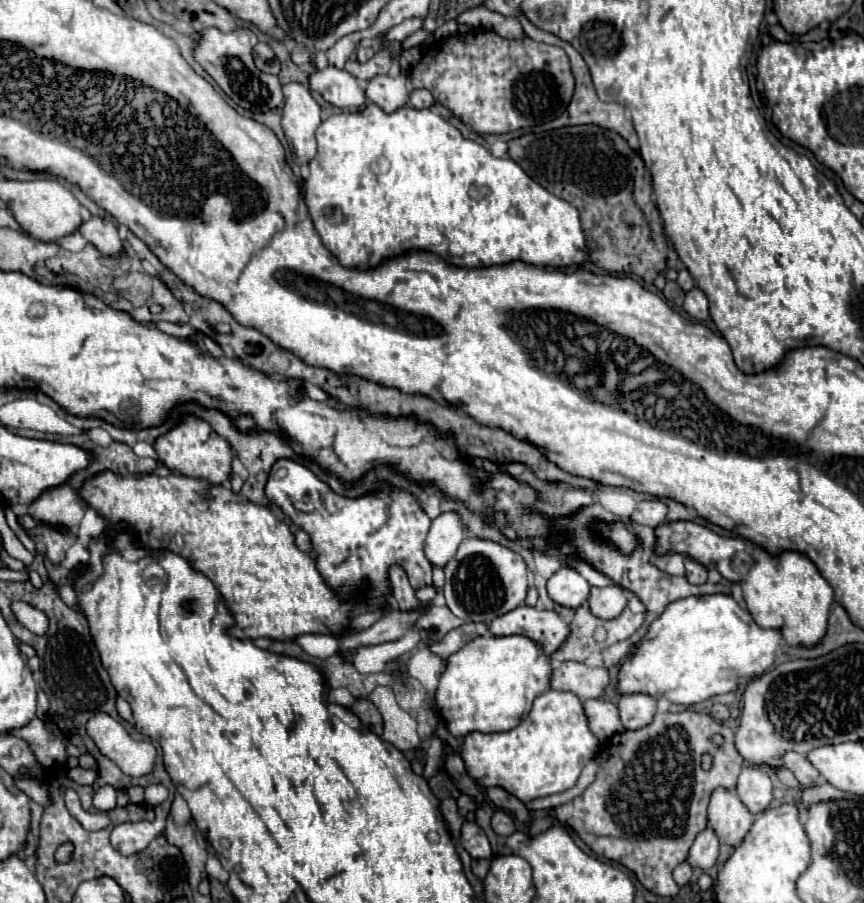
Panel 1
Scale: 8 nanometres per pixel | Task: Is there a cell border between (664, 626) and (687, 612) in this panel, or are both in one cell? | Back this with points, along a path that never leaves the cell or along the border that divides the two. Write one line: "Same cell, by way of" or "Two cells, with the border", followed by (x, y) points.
Same cell, by way of (677, 622)

